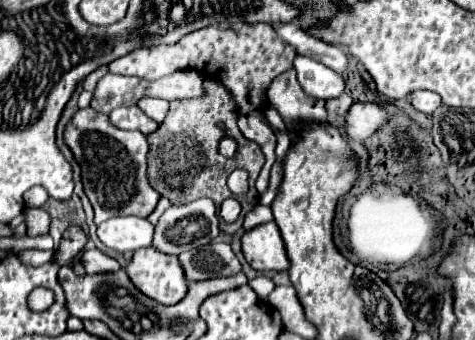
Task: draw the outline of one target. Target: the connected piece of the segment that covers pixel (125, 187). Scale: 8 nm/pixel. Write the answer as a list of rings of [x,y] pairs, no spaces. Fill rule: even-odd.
[[[91,107],[79,109],[65,129],[65,143],[81,165],[83,187],[95,211],[95,225],[119,217],[137,215],[149,217],[159,201],[157,191],[147,179],[147,139],[143,133],[119,131],[109,125],[109,117]]]

